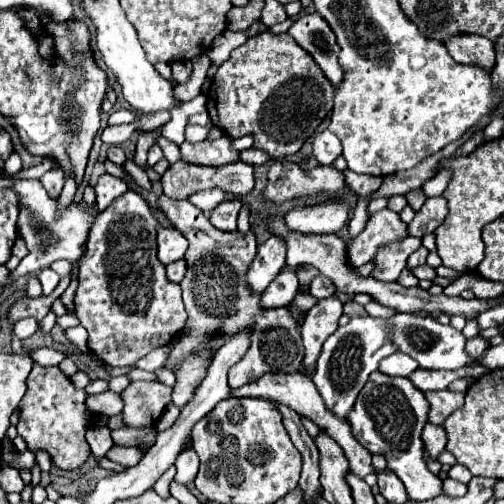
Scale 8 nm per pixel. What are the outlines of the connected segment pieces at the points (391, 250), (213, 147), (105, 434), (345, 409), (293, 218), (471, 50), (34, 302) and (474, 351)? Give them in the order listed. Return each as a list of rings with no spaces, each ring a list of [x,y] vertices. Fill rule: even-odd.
[[[403,238],[403,242],[395,242],[387,246],[387,250],[381,250],[375,256],[375,270],[373,276],[385,282],[393,282],[399,278],[401,270],[405,268],[407,256],[413,254],[421,246],[421,238]]]
[[[221,136],[219,140],[203,140],[199,144],[181,144],[181,160],[197,166],[223,166],[239,160],[239,152],[231,148],[231,138]]]
[[[91,426],[85,434],[87,438],[87,444],[93,452],[95,458],[101,458],[107,454],[107,450],[113,446],[113,440],[111,440],[111,432],[107,426]]]
[[[361,316],[351,318],[347,326],[337,328],[323,344],[323,350],[317,358],[317,368],[313,374],[313,382],[325,400],[325,406],[331,414],[335,414],[339,420],[347,422],[347,414],[353,410],[353,404],[367,382],[369,374],[377,370],[379,362],[395,352],[395,346],[389,338],[387,320],[373,318],[373,316]]]
[[[327,202],[313,208],[295,208],[285,216],[285,226],[297,234],[333,234],[345,226],[349,206]]]
[[[455,34],[445,40],[445,46],[447,46],[449,54],[457,62],[463,62],[463,64],[479,64],[479,66],[487,66],[487,70],[491,70],[491,66],[495,62],[493,42],[479,34]]]
[[[63,276],[57,284],[57,288],[49,294],[49,296],[37,296],[37,298],[29,298],[29,296],[23,296],[19,298],[11,308],[9,308],[9,324],[17,324],[19,320],[23,318],[35,318],[37,322],[41,322],[49,310],[51,310],[51,304],[65,292],[65,288],[69,286],[71,282],[71,276]]]
[[[473,336],[467,340],[465,344],[465,352],[471,356],[471,358],[479,358],[481,354],[485,354],[489,350],[489,340],[483,338],[483,336]]]

